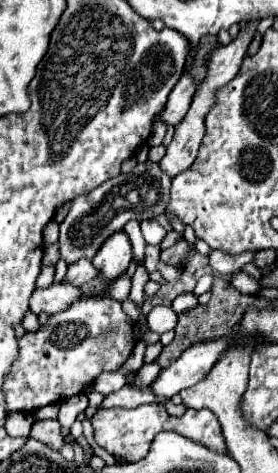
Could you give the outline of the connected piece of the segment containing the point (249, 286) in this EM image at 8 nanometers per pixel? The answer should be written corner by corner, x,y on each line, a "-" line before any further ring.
237,271
237,273
233,273
231,275
231,283
233,283
233,287
237,289
237,291
241,291
241,293
257,293
259,291
259,283
253,279
253,277
249,277
247,273
243,273
243,271

